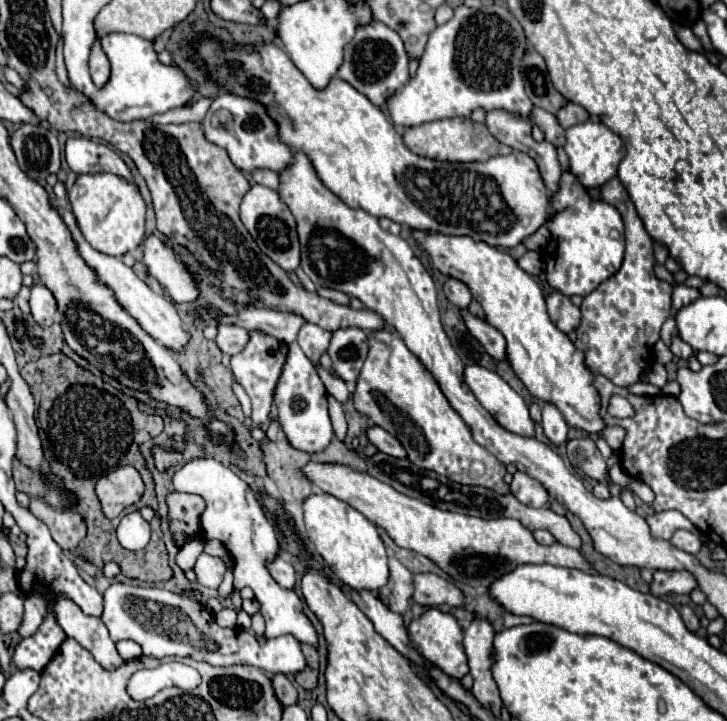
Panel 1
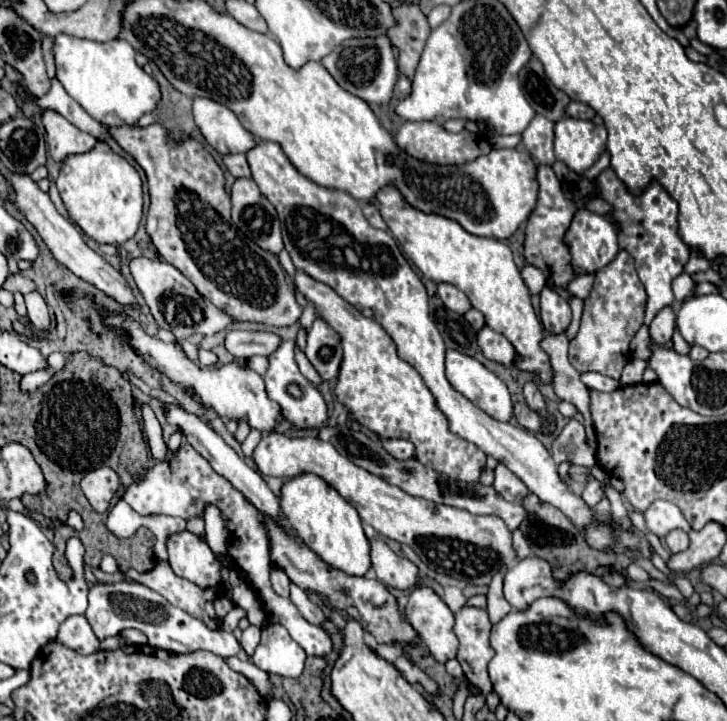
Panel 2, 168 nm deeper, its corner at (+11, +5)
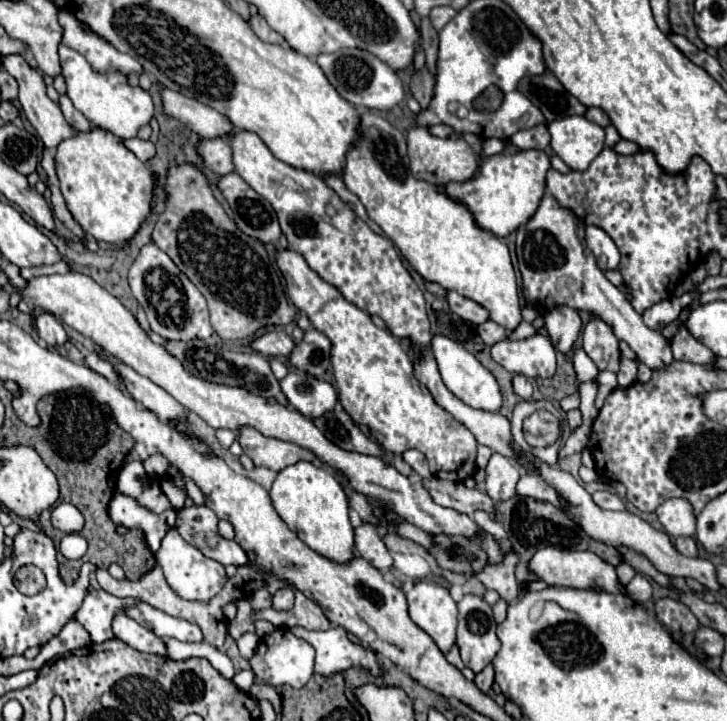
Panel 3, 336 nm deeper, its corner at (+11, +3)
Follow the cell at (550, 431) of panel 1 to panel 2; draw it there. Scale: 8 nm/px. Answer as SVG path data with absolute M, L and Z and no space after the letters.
M526 383L524 385L524 399L526 399L526 403L534 409L534 411L544 411L544 399L542 399L542 393L538 391L538 387L536 387L536 383Z

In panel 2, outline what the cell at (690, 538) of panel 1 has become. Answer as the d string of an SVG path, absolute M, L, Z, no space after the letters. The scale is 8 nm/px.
M676 529L676 531L672 531L672 533L666 535L666 545L670 547L672 553L680 553L680 551L686 551L688 549L690 539L688 539L688 535L684 531Z

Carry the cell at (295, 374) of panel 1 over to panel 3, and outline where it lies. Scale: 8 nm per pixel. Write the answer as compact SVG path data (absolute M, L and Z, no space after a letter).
M290 371L280 379L280 389L288 403L308 419L316 419L326 411L332 411L338 397L330 383L298 371Z

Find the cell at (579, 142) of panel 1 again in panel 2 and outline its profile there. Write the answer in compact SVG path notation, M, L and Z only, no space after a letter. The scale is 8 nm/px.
M564 117L554 125L554 155L558 161L564 161L568 169L576 173L584 173L606 151L606 139L608 139L608 133L604 125L596 125L594 121Z

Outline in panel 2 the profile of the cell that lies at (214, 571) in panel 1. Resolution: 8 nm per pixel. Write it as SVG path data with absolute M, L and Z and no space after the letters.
M190 531L168 537L168 563L178 577L188 579L198 587L214 587L222 581L220 561L210 547L200 543L198 535Z

